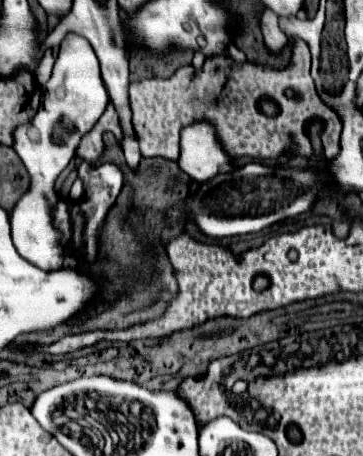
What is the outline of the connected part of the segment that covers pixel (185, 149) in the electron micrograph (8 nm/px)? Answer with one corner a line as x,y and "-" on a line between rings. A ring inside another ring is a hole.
207,122
191,124
181,132
181,158
177,164
197,182
205,182
213,174
231,170
231,158
221,150
213,126

